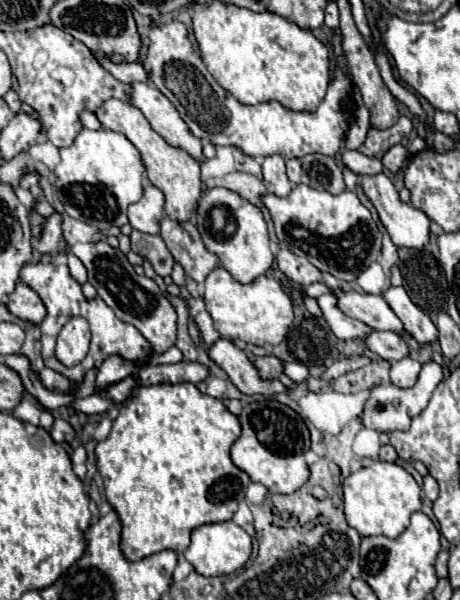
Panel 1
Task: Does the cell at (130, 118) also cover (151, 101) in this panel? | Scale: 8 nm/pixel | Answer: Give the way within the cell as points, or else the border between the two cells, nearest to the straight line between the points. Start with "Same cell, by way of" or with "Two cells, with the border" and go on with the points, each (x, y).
Two cells, with the border (126, 101), (129, 105), (136, 107), (143, 113), (144, 118), (151, 124), (151, 127), (167, 143), (175, 147), (181, 147), (192, 158), (199, 161)

